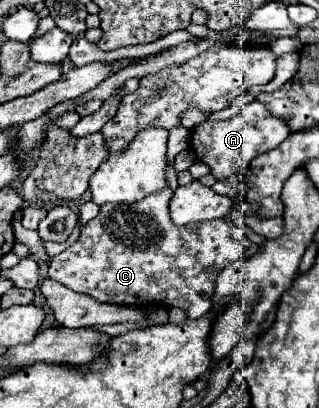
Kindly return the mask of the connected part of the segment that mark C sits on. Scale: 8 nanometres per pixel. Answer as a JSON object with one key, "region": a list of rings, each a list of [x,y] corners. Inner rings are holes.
{"region":[[[158,190],[148,198],[132,204],[104,204],[100,214],[80,230],[80,238],[64,252],[52,256],[48,276],[74,292],[88,294],[98,302],[124,306],[162,306],[180,308],[188,318],[200,318],[212,310],[214,280],[220,270],[240,256],[250,256],[256,244],[230,218],[198,222],[190,226],[176,226],[168,212],[172,190]]]}

